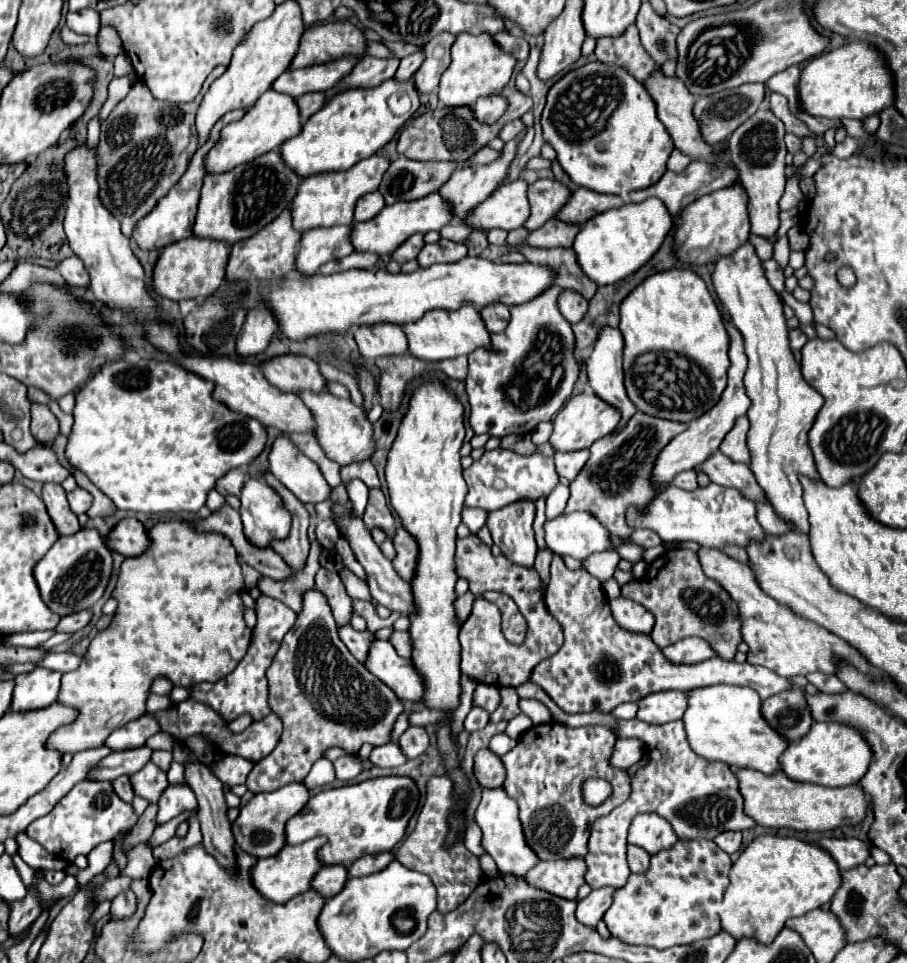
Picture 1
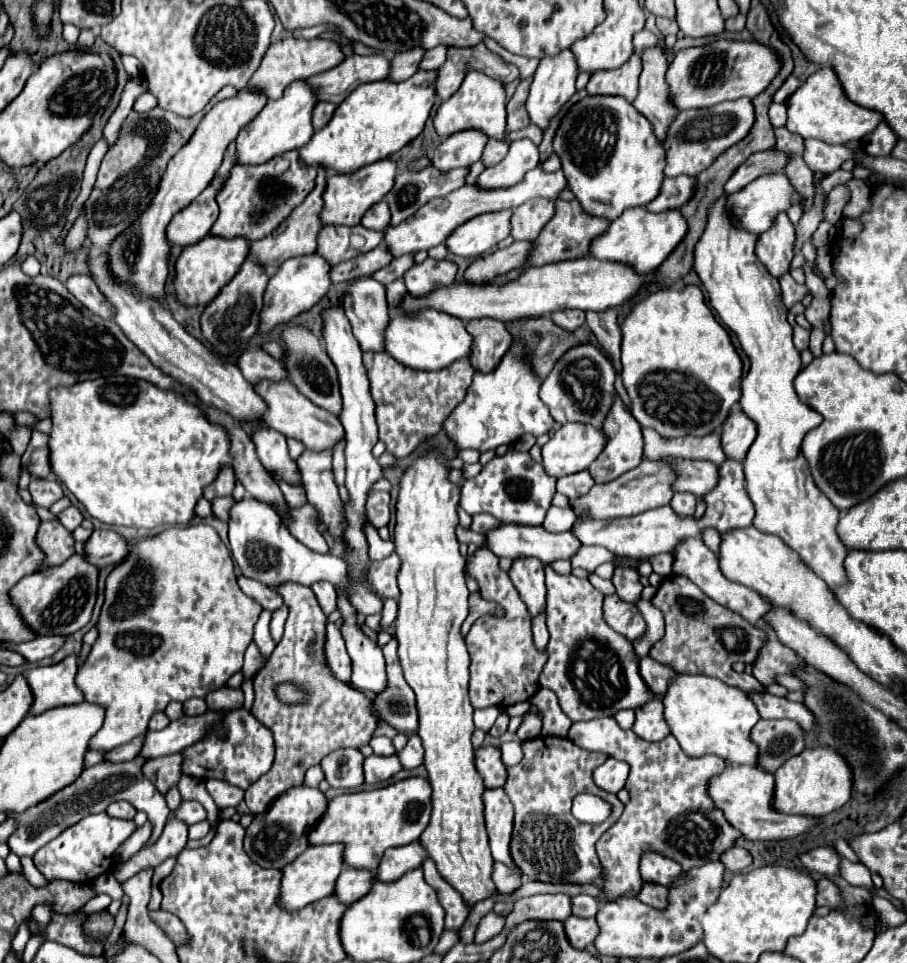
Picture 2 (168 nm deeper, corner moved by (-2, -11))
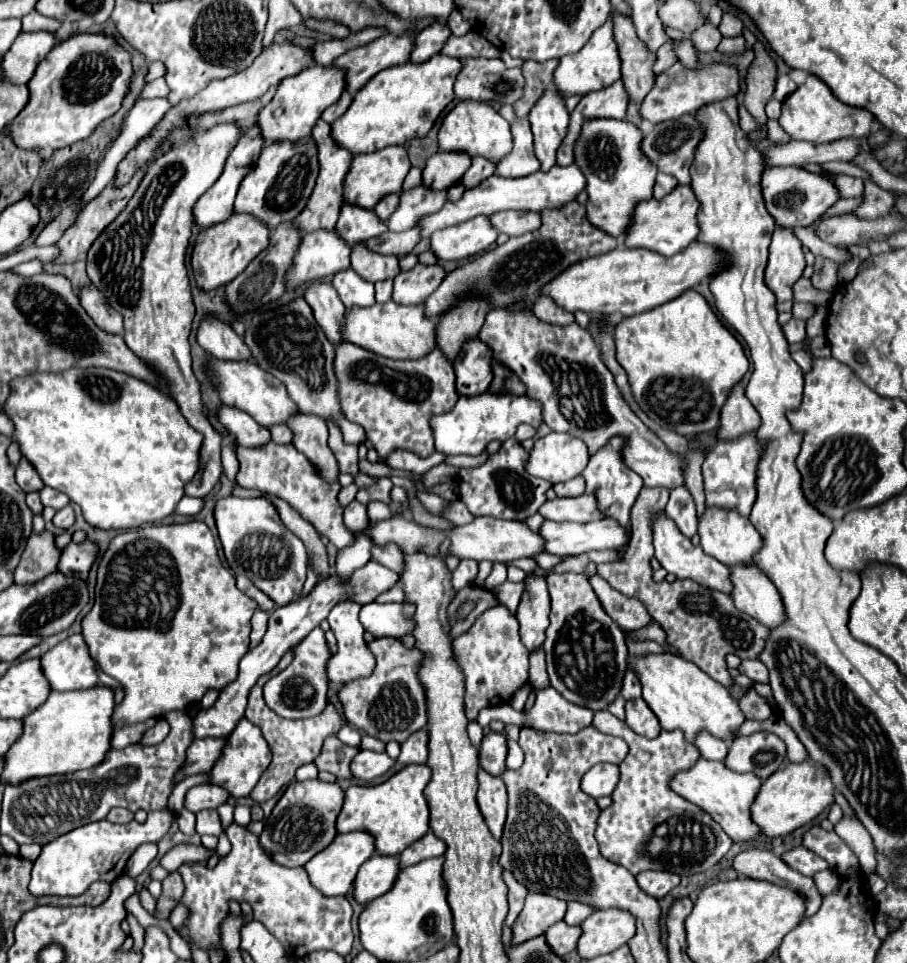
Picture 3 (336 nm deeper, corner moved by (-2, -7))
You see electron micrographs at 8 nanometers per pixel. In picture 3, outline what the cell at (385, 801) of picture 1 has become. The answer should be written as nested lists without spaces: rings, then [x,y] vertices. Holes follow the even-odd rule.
[[[408,765],[388,781],[374,787],[348,787],[344,791],[344,805],[336,819],[336,831],[368,831],[374,837],[376,853],[380,855],[400,855],[410,843],[418,841],[428,827],[428,805],[422,795],[424,787],[430,783],[428,765]]]

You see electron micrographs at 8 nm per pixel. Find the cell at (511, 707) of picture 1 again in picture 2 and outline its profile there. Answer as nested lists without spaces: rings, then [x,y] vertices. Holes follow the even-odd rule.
[[[502,711],[502,713],[500,713],[500,717],[496,719],[494,727],[492,727],[488,733],[490,733],[492,737],[500,737],[500,735],[504,735],[504,733],[508,731],[508,721],[510,721],[510,719],[508,719],[508,715]]]

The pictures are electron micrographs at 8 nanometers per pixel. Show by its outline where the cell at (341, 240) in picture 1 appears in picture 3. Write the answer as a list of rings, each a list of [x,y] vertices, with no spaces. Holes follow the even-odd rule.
[[[342,205],[340,217],[336,221],[336,233],[348,243],[348,247],[354,247],[362,243],[364,239],[378,237],[380,233],[386,233],[388,227],[366,209],[356,209],[356,205]]]

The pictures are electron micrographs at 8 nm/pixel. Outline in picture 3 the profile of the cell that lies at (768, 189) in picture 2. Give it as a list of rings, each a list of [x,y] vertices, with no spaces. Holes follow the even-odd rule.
[[[766,167],[762,173],[762,197],[766,211],[772,213],[776,225],[780,227],[808,227],[814,219],[818,219],[832,203],[838,201],[838,191],[832,183],[816,173],[808,173],[806,169],[796,167]]]

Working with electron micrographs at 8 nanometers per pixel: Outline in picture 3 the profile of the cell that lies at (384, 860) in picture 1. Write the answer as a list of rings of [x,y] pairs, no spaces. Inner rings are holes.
[[[428,831],[422,839],[418,839],[412,845],[408,845],[408,849],[404,849],[400,853],[400,857],[398,857],[400,859],[400,869],[404,869],[408,865],[414,865],[414,863],[420,863],[424,859],[440,857],[440,855],[444,855],[444,851],[446,851],[444,841]]]

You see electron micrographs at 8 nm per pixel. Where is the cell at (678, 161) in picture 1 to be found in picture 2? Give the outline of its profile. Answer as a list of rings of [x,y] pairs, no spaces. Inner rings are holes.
[[[746,97],[738,101],[724,101],[710,109],[680,111],[672,121],[672,127],[668,127],[668,137],[660,141],[660,145],[666,151],[664,175],[696,177],[700,171],[708,169],[722,151],[742,141],[752,129],[752,125],[754,125],[754,107],[752,107],[752,101]]]

